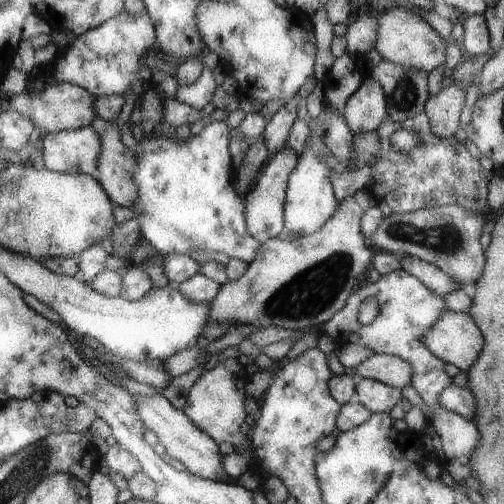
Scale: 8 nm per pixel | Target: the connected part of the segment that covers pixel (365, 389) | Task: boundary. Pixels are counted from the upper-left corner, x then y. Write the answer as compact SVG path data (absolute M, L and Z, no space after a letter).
M356 379L351 402L357 402L372 413L386 413L401 400L398 388L371 379Z

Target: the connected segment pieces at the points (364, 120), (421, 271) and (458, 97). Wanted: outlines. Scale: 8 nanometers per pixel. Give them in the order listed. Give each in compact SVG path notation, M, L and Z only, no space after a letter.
M368 74L346 100L341 118L353 135L373 132L386 116L383 89Z
M405 255L400 260L400 268L417 278L419 282L422 282L427 290L440 297L460 288L460 284L453 280L453 277L447 276L446 272L425 262L423 259Z
M453 83L434 95L429 95L422 111L426 114L429 130L439 138L460 135L457 125L459 114L463 110L465 88Z

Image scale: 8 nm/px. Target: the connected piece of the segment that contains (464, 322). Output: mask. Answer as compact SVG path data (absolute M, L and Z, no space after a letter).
M449 310L420 339L437 358L459 370L467 370L475 362L483 344L471 315Z

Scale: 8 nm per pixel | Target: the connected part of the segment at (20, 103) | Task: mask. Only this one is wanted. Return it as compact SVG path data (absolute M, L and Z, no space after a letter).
M53 83L47 85L37 95L31 93L29 96L25 91L14 96L8 95L1 109L15 111L18 115L27 117L33 123L36 132L56 133L89 125L96 116L94 102L94 96L80 86L69 83Z

